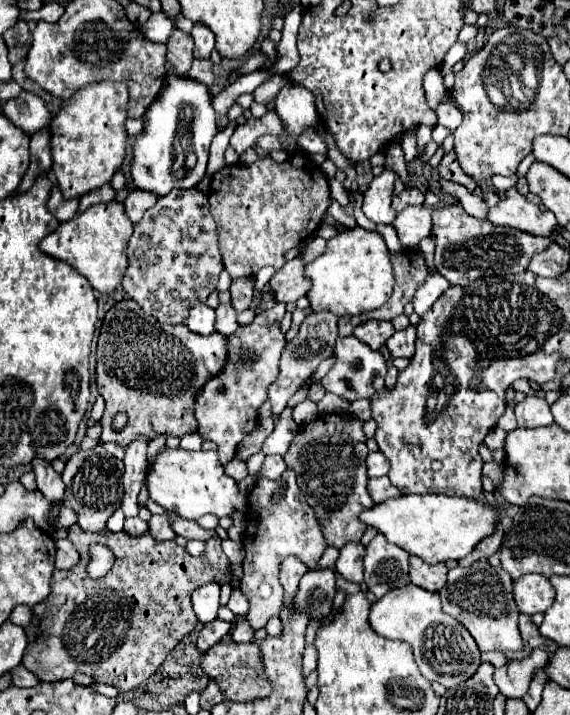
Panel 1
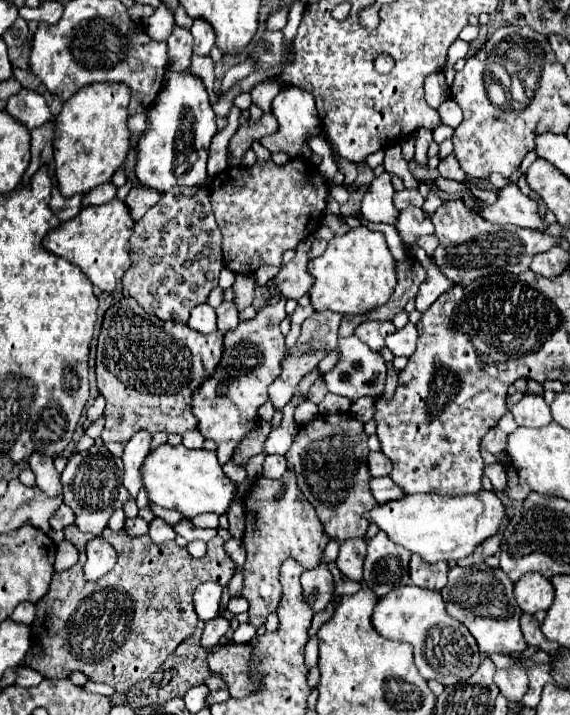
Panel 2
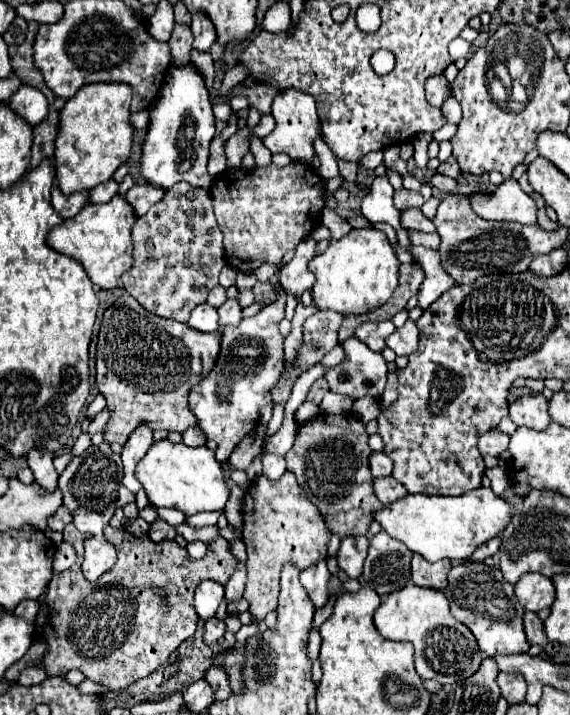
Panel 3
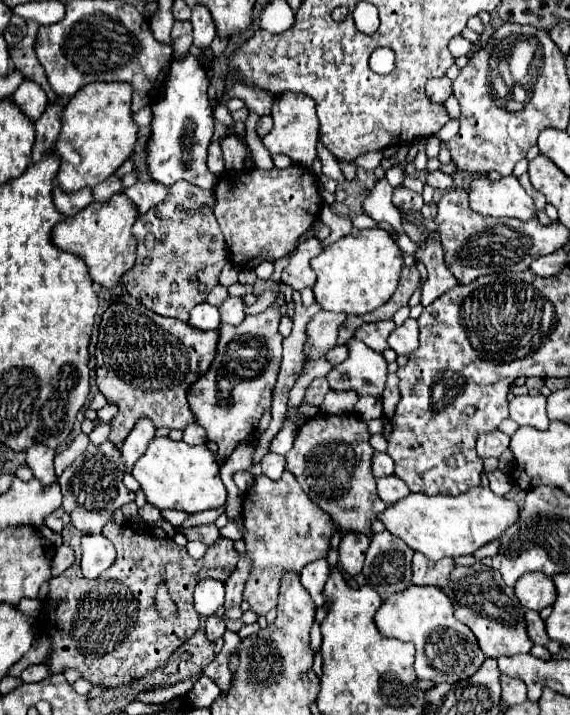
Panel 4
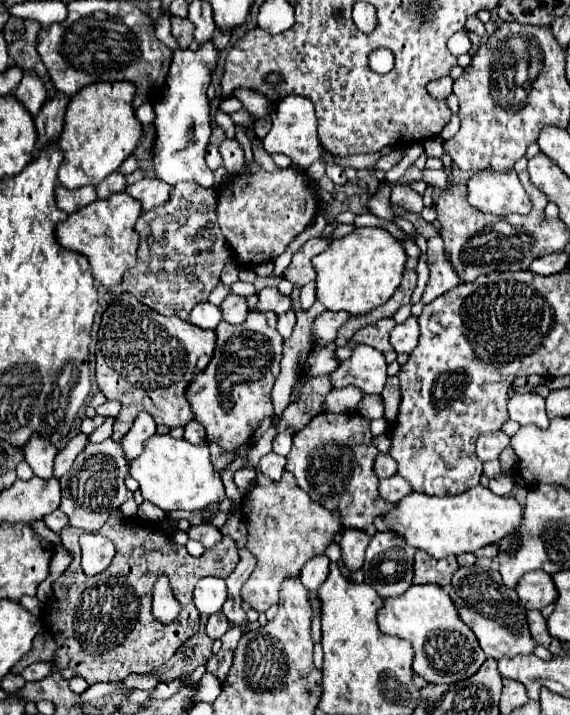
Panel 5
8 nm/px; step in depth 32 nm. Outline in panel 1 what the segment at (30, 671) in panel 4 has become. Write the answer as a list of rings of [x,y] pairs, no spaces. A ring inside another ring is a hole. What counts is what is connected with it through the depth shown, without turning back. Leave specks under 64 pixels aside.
[[[22,664],[16,666],[16,668],[12,668],[12,676],[14,676],[14,684],[20,686],[20,688],[30,688],[30,686],[36,686],[40,682],[38,676],[32,674],[32,672],[28,672]]]

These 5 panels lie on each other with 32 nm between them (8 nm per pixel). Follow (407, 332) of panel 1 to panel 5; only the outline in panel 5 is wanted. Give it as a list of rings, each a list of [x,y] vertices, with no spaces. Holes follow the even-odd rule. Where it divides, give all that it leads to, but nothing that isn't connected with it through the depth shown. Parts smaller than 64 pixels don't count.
[[[410,316],[402,324],[396,324],[396,328],[392,330],[392,336],[390,336],[394,350],[410,354],[416,348],[418,334],[420,334],[420,328],[418,328],[418,318],[416,316]]]

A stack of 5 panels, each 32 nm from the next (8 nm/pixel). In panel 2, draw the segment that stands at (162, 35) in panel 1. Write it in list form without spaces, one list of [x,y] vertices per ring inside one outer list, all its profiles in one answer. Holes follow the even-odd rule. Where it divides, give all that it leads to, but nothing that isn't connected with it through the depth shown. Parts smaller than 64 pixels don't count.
[[[162,2],[160,8],[156,8],[156,12],[146,20],[146,32],[156,42],[164,42],[171,35],[174,25],[174,15],[170,11],[170,8]]]

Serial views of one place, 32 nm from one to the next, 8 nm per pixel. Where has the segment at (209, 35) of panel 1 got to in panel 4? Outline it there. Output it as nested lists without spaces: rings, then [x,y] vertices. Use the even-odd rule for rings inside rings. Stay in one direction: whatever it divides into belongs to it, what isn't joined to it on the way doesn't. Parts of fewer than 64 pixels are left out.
[[[204,4],[192,6],[190,22],[194,26],[194,44],[198,48],[208,46],[214,40],[214,36],[216,36],[216,26],[214,26],[214,20],[210,16],[210,10]]]

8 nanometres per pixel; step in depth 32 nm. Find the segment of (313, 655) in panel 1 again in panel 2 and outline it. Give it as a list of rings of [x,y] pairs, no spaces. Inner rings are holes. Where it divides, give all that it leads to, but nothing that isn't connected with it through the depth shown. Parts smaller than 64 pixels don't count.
[[[312,636],[306,644],[306,664],[312,668],[318,662],[318,636]]]

